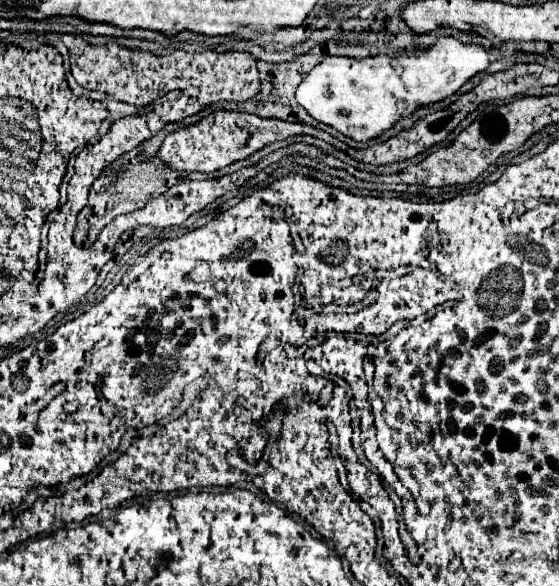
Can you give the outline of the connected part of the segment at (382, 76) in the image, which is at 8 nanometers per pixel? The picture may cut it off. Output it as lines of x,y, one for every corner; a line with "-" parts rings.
447,36
439,38
435,46
427,50
415,50
411,54
403,54
397,58
389,56
375,56
365,60
355,58
339,58
339,56
327,56
321,64
317,64
299,84
297,88
297,104
303,106
317,122
323,122
343,136
357,140
357,142
369,142
373,138
379,138
383,132
395,126
405,116
411,116
421,106
431,106
435,102
441,102
449,96
453,96
469,78
473,78
479,72
485,72
493,58
487,50
483,50
477,44
461,44
459,40

